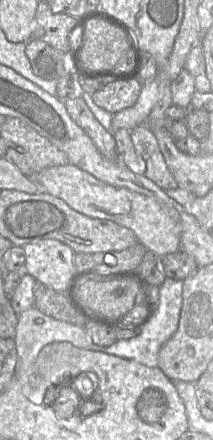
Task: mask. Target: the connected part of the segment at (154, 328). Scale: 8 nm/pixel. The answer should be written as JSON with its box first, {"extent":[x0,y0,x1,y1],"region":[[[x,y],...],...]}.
{"extent":[90,277,183,367],"region":[[[166,277],[159,288],[159,305],[156,309],[156,313],[143,327],[139,335],[131,339],[117,340],[114,344],[108,347],[90,343],[90,350],[100,351],[127,360],[134,360],[147,367],[158,367],[159,350],[174,335],[178,328],[182,307],[182,288],[183,281]]]}

